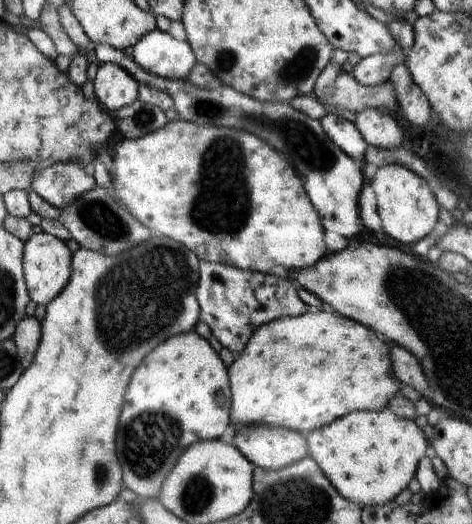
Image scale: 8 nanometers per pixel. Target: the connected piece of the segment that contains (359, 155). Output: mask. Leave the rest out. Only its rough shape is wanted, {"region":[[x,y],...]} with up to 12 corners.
{"region":[[326,113],[319,123],[359,165],[369,145],[353,122]]}

